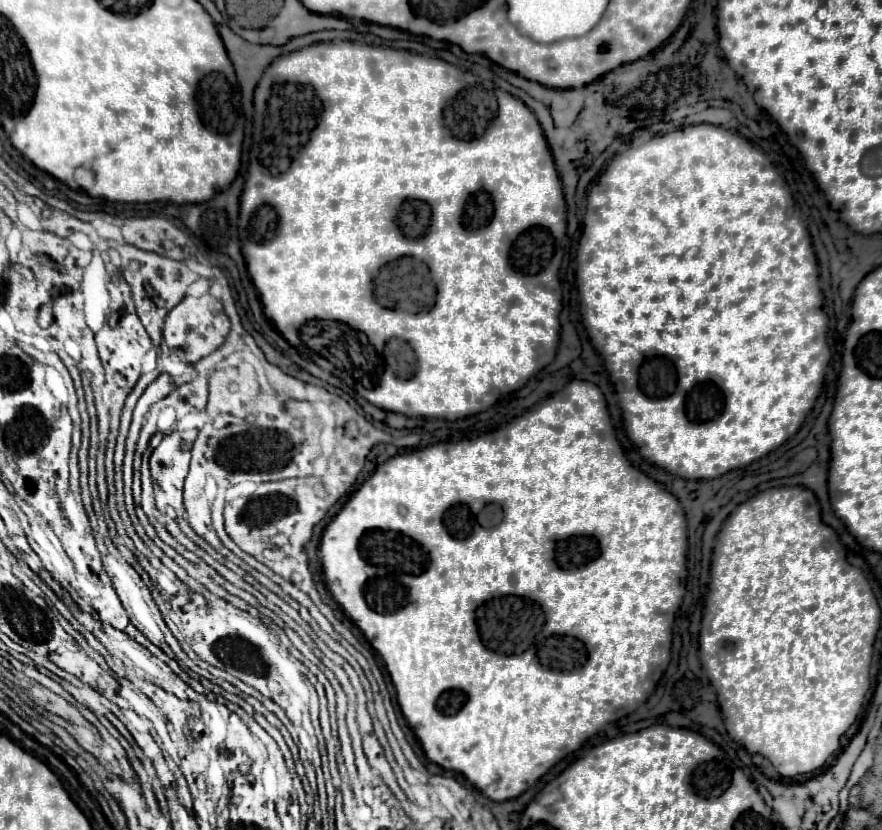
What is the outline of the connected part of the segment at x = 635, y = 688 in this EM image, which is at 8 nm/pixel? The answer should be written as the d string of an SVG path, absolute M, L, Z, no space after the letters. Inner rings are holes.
M572 380L559 393L524 412L512 426L506 426L502 438L438 442L380 464L324 530L320 560L334 600L384 658L402 714L420 738L428 760L462 772L490 800L504 802L534 786L558 760L576 752L604 724L615 721L622 710L624 717L648 700L670 662L672 624L686 593L686 550L686 516L678 500L628 462L614 436L602 390L592 382Z

